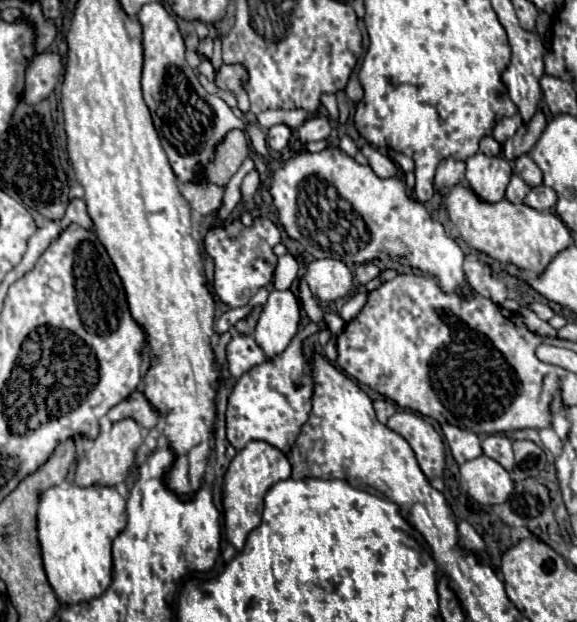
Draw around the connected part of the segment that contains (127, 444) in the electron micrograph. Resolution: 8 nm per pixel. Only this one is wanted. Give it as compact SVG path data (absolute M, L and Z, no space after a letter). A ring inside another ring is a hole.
M127 418L127 420L115 422L109 432L101 432L93 440L93 446L77 462L75 484L87 488L87 486L117 486L119 482L125 482L125 478L129 476L129 470L133 466L135 452L141 444L143 444L143 436L141 436L141 428L137 426L135 420Z

